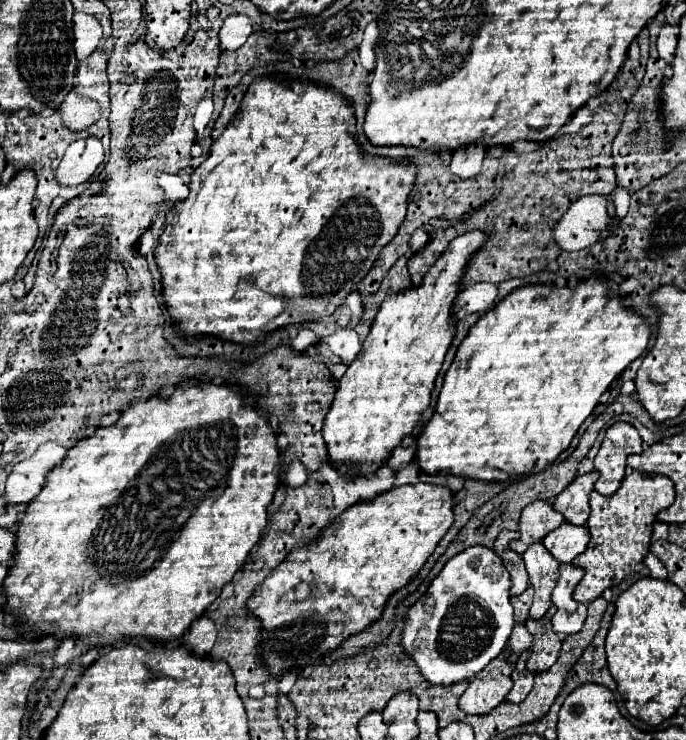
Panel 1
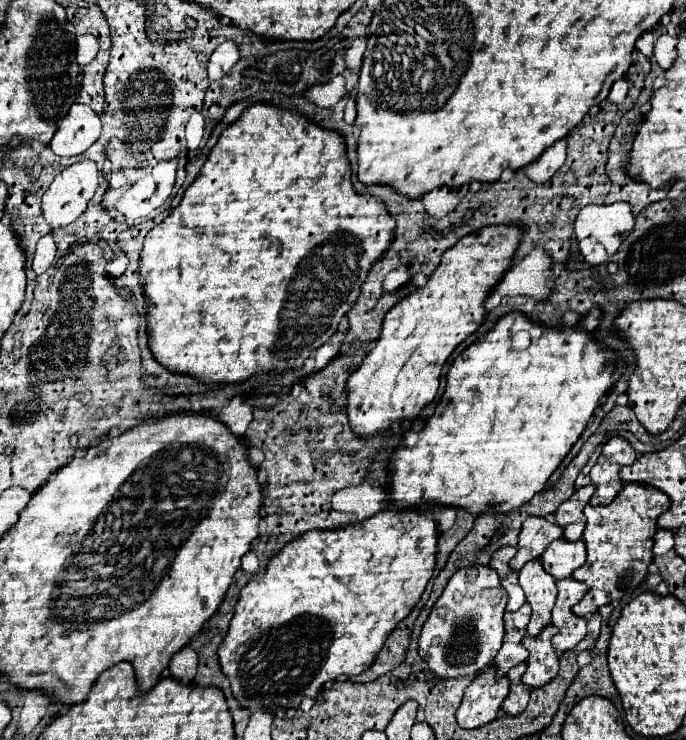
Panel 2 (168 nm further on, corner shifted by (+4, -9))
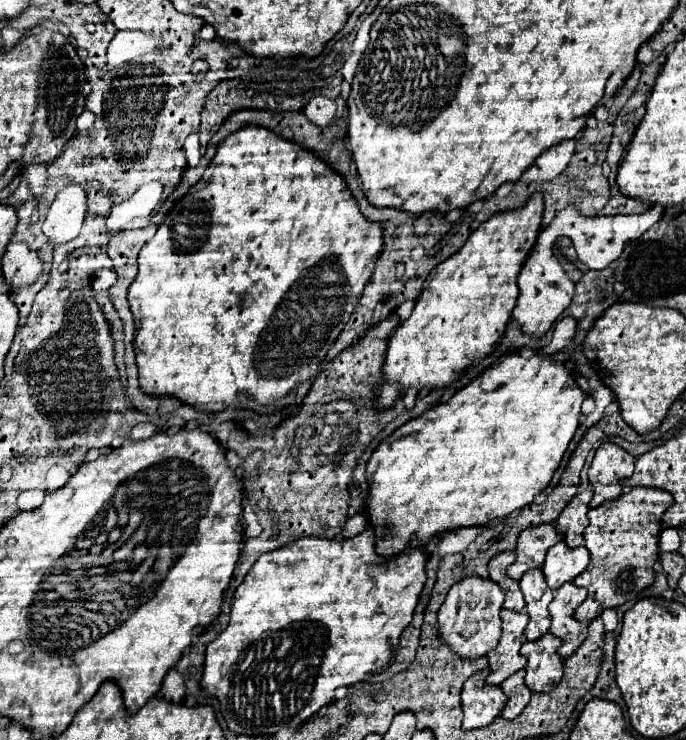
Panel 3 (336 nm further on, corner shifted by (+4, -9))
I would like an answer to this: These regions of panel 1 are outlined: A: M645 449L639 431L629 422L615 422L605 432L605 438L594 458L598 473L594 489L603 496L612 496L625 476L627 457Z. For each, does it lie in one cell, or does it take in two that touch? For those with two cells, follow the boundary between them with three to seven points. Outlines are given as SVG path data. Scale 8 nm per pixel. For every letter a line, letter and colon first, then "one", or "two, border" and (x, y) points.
A: one

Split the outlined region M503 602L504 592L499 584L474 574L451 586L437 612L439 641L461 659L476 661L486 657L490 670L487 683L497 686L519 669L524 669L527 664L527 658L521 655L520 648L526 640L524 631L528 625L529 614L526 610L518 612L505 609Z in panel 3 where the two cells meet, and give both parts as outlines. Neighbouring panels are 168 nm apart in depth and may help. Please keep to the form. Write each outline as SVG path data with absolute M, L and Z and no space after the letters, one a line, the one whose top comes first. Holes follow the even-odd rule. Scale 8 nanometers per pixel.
M470 575L453 584L445 601L437 612L437 637L459 655L461 659L476 661L493 651L502 635L500 611L503 608L504 592L499 584L480 575Z
M501 608L500 618L502 635L499 643L486 655L490 670L487 683L497 686L519 669L524 669L527 664L527 658L521 655L520 648L526 640L524 631L528 625L529 614L526 610L518 612Z

